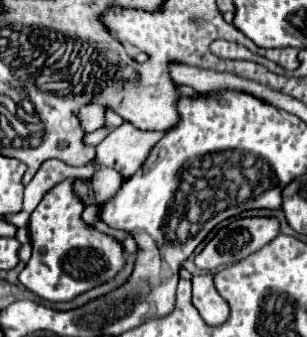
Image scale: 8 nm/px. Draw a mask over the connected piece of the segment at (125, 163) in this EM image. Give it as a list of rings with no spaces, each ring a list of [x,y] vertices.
[[[121,123],[97,145],[97,159],[127,179],[141,167],[147,151],[151,151],[163,135],[165,131],[139,131],[131,123]]]

